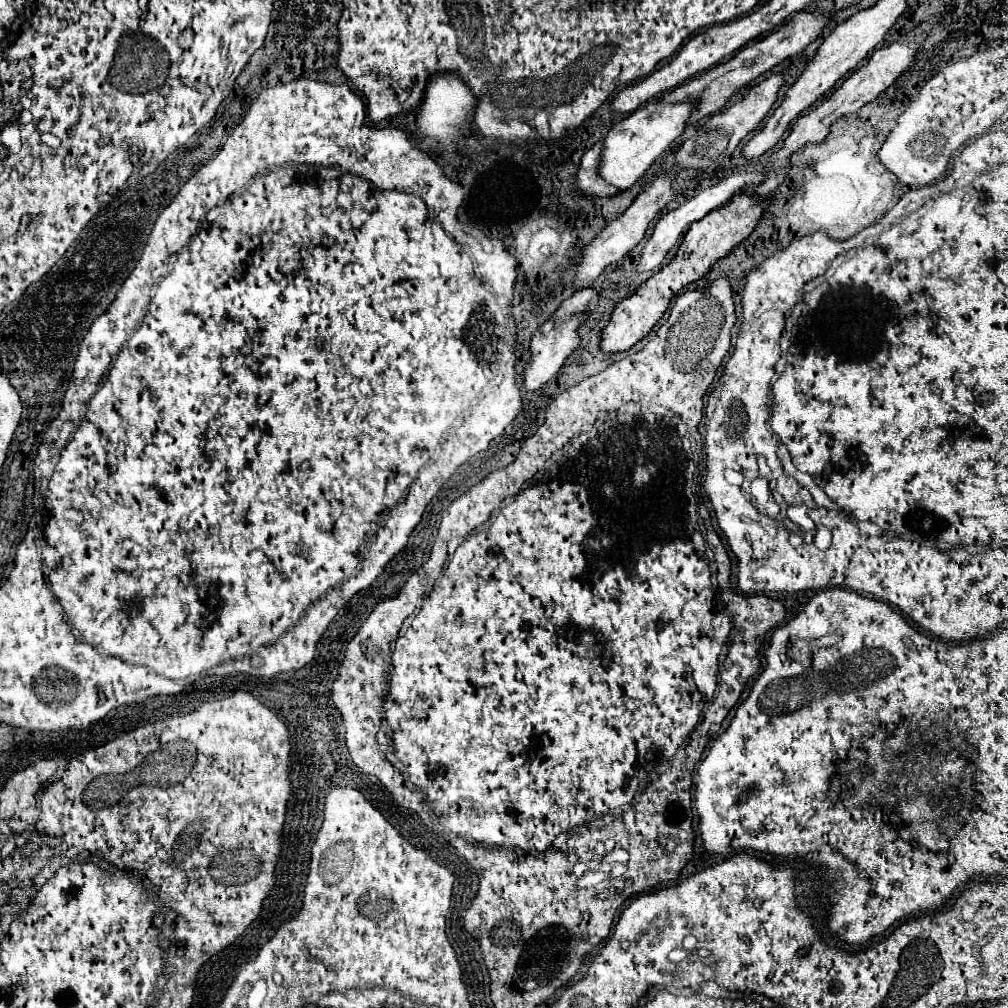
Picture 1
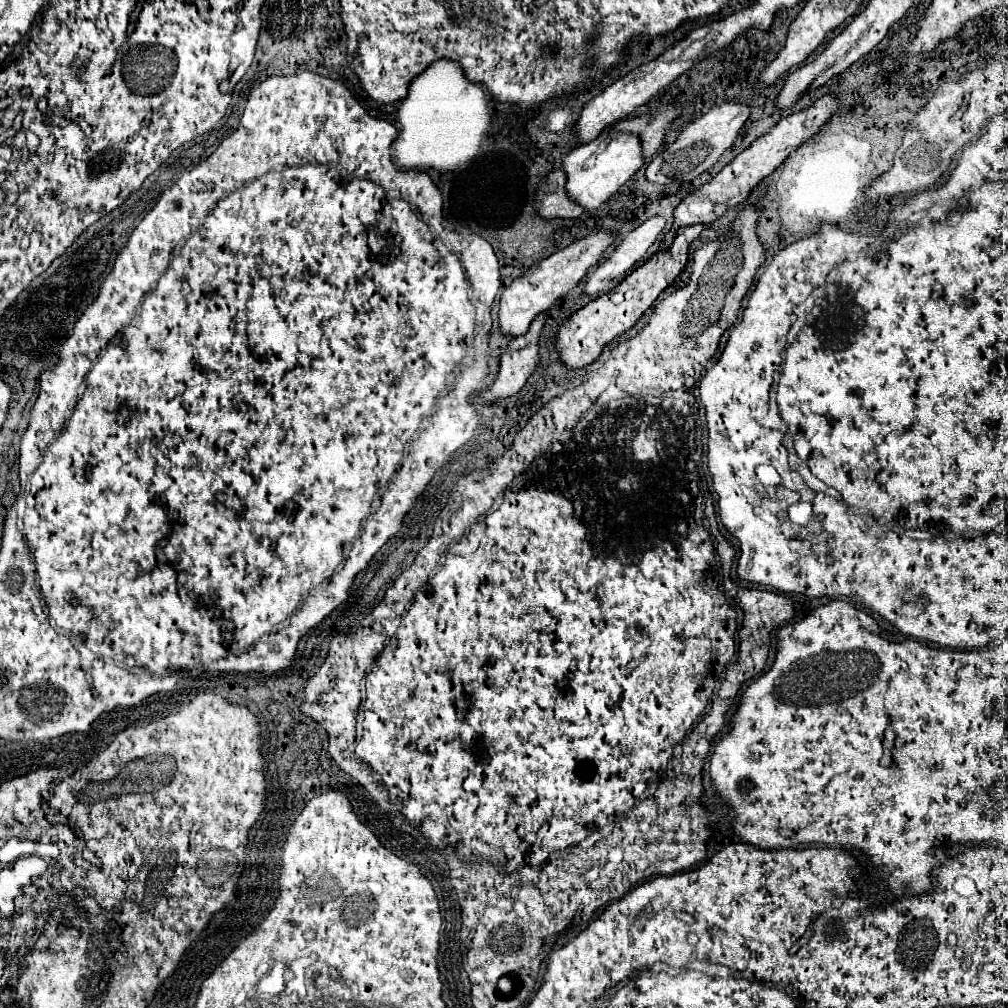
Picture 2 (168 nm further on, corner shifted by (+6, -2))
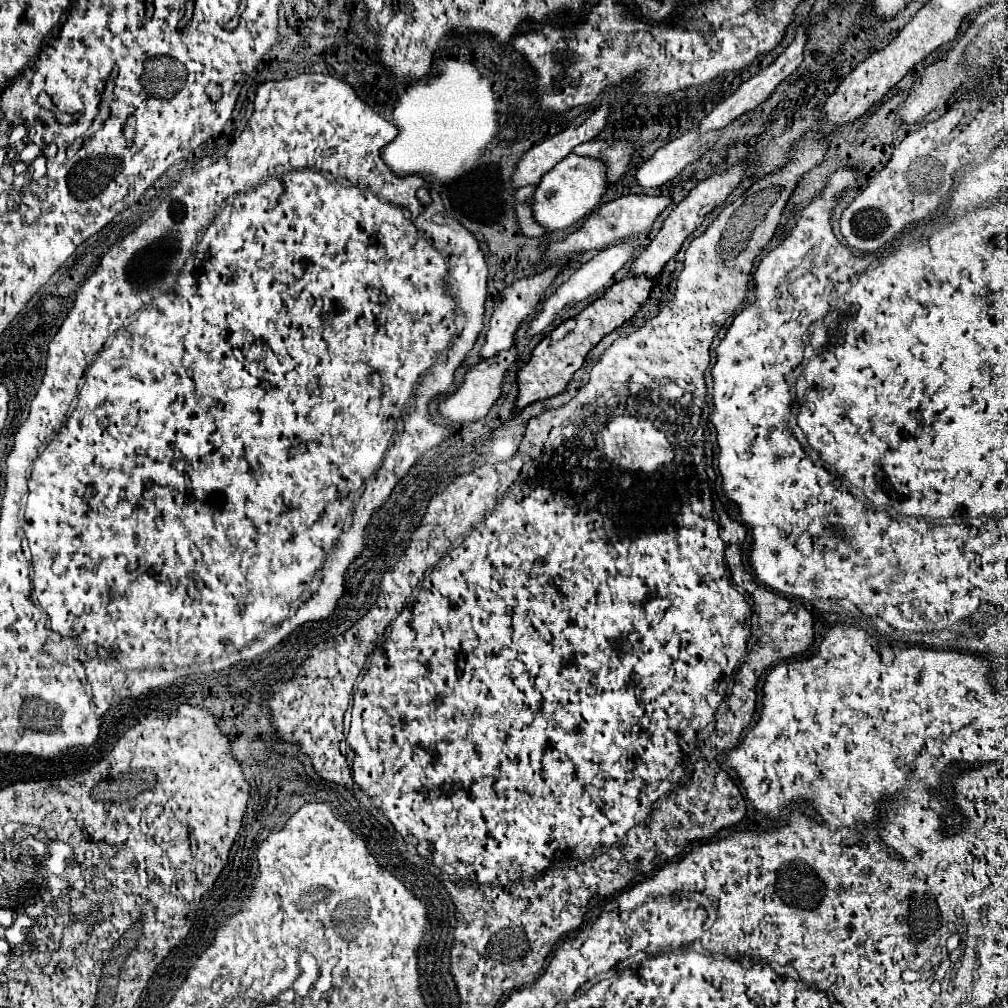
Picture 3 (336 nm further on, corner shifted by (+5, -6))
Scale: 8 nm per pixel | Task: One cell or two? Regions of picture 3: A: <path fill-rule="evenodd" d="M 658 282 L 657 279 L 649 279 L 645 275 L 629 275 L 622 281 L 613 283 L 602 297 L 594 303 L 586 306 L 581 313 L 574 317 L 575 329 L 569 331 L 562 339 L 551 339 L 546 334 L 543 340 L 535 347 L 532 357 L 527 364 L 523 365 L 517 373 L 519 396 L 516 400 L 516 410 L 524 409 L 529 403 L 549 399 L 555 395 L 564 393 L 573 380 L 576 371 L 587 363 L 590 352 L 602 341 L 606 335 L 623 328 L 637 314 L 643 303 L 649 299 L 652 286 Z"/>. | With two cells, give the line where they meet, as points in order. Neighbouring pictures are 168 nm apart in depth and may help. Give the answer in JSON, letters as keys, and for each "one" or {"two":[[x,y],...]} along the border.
{"A":"one"}

